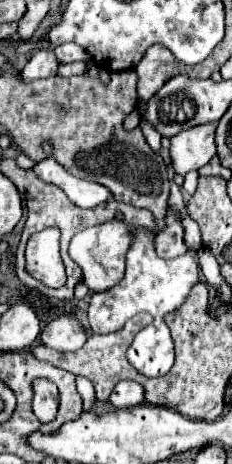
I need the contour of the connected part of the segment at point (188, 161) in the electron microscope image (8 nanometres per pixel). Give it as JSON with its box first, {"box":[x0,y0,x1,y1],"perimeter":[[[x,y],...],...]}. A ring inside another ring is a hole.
{"box":[170,124,216,176],"perimeter":[[[202,124],[184,130],[170,140],[170,158],[176,174],[186,176],[192,170],[200,170],[216,156],[214,130],[216,124]]]}

